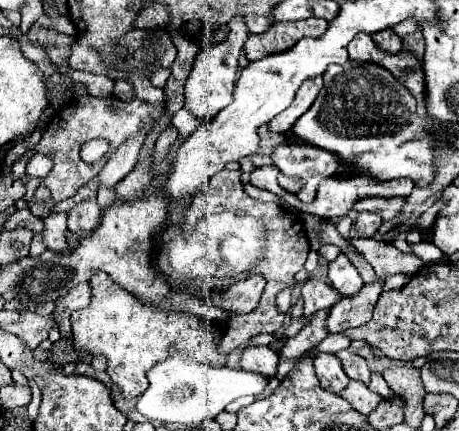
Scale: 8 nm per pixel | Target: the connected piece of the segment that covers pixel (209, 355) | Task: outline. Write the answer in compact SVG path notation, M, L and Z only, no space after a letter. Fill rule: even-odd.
M96 272L90 278L92 288L92 302L84 310L72 312L72 334L74 334L74 348L88 352L90 356L98 358L104 356L108 360L106 374L112 382L120 388L124 400L132 400L148 388L146 372L156 366L158 362L166 360L170 350L186 350L192 358L224 366L226 354L216 352L220 350L220 340L224 336L222 322L200 318L194 314L180 314L180 312L166 312L154 306L142 304L136 296L126 292L122 286L114 284L106 272Z

